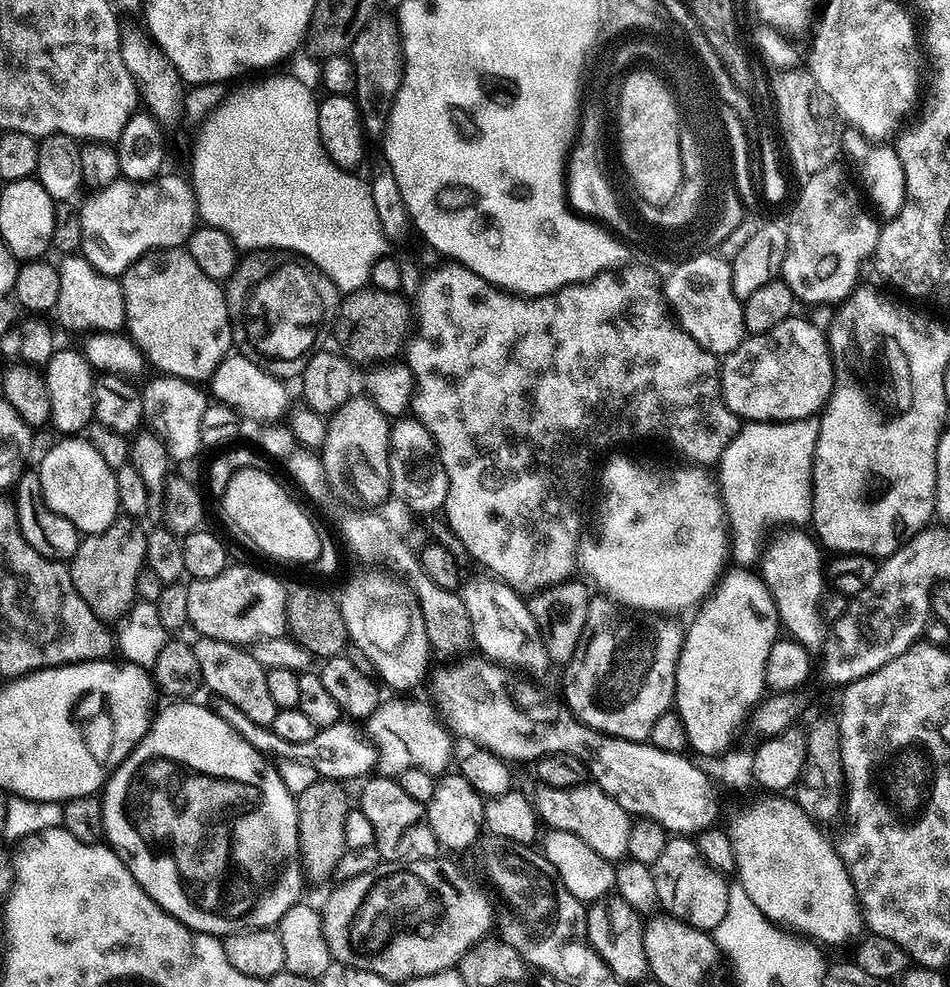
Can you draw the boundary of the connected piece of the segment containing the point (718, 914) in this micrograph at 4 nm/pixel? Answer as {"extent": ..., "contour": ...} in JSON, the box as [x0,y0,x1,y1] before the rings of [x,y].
{"extent":[651,834,729,933],"contour":[[[684,834],[673,835],[666,842],[666,850],[662,850],[655,864],[651,865],[651,870],[659,907],[667,915],[677,916],[682,922],[701,928],[706,933],[711,933],[718,922],[726,918],[729,881],[725,873],[708,864],[695,839]]]}

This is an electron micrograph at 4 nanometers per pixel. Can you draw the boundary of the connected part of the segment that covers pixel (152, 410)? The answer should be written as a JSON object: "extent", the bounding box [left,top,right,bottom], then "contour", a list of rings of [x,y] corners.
{"extent":[140,375,209,462],"contour":[[[154,375],[148,385],[143,385],[140,397],[144,407],[144,419],[147,427],[156,433],[166,446],[169,457],[179,462],[194,459],[202,452],[202,414],[206,414],[209,397],[199,383],[183,380],[177,376]]]}

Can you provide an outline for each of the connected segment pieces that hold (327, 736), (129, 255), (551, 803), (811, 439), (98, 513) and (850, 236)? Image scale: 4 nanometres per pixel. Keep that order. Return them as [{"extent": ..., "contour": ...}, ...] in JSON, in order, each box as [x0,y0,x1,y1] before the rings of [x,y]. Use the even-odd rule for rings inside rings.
[{"extent":[210,696,376,782],"contour":[[[212,696],[210,707],[214,714],[218,714],[218,718],[222,718],[222,722],[234,726],[234,730],[238,730],[238,734],[242,734],[242,738],[246,738],[246,742],[254,746],[254,750],[263,752],[272,758],[294,759],[309,764],[318,776],[325,780],[349,782],[348,780],[357,779],[356,781],[359,781],[376,768],[376,749],[361,729],[359,732],[356,729],[359,727],[347,719],[342,718],[334,726],[326,726],[317,730],[314,738],[310,738],[310,742],[285,742],[283,738],[278,738],[278,734],[272,732],[269,725],[253,722],[248,715],[242,714],[242,710],[238,710],[238,706],[226,702],[226,698]]]},{"extent":[79,174,198,278],"contour":[[[161,174],[154,180],[126,180],[118,179],[105,188],[95,189],[85,204],[79,205],[82,242],[79,255],[107,276],[117,278],[123,276],[124,271],[138,258],[148,252],[156,252],[160,248],[179,248],[187,245],[190,234],[198,227],[198,213],[196,211],[196,196],[192,192],[192,185],[180,176]]]},{"extent":[530,782,634,862],"contour":[[[591,782],[573,788],[555,788],[540,784],[537,789],[536,793],[531,793],[530,799],[536,808],[536,815],[548,828],[578,834],[582,842],[587,842],[607,860],[620,862],[628,856],[630,830],[634,820],[626,810],[622,810],[622,806],[618,806],[618,802],[614,802],[614,798],[610,798],[610,794]]]},{"extent":[718,416,820,566],"contour":[[[807,416],[806,418],[802,418],[801,420],[785,420],[783,422],[744,422],[741,423],[740,432],[735,438],[730,442],[730,446],[726,446],[726,450],[722,454],[722,458],[720,459],[720,463],[718,465],[718,471],[720,471],[720,476],[718,475],[718,491],[720,494],[720,503],[724,506],[724,514],[726,517],[727,527],[730,529],[730,556],[733,561],[737,565],[740,566],[752,566],[759,561],[760,554],[762,551],[762,545],[765,543],[766,535],[764,536],[764,531],[767,530],[771,524],[780,524],[776,526],[804,526],[809,523],[812,519],[812,463],[816,460],[816,447],[818,446],[818,430],[820,429],[820,422],[816,416]]]},{"extent":[38,438,121,534],"contour":[[[60,438],[60,441],[41,458],[38,471],[46,506],[50,506],[54,514],[62,514],[62,518],[66,518],[66,522],[73,524],[82,534],[98,534],[109,528],[116,517],[121,515],[115,471],[106,466],[102,454],[98,454],[98,450],[94,450],[94,446],[86,438]]]},{"extent":[780,163,881,306],"contour":[[[839,163],[831,164],[826,170],[818,170],[818,174],[807,177],[801,183],[804,185],[800,188],[800,197],[797,198],[796,205],[793,206],[792,213],[789,214],[788,221],[786,221],[788,253],[782,262],[780,276],[788,283],[790,290],[796,295],[797,301],[803,303],[805,300],[808,304],[836,306],[843,302],[851,294],[852,289],[857,287],[859,280],[856,279],[860,276],[860,267],[867,260],[869,263],[880,237],[881,225],[876,224],[877,217],[868,208],[869,213],[864,209],[865,201],[858,191],[853,177],[848,177],[840,167]]]}]

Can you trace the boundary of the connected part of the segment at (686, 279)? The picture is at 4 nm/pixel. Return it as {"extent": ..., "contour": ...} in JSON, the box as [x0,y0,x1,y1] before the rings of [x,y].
{"extent":[662,259,746,358],"contour":[[[712,259],[708,263],[693,260],[690,264],[685,264],[680,260],[675,268],[669,274],[668,280],[666,276],[662,287],[665,301],[680,327],[686,330],[686,334],[690,334],[690,338],[694,338],[694,342],[698,342],[698,346],[702,346],[708,352],[713,352],[717,358],[723,358],[734,350],[738,350],[740,343],[746,339],[746,333],[744,330],[744,306],[734,294],[732,285],[732,267],[724,267]]]}

